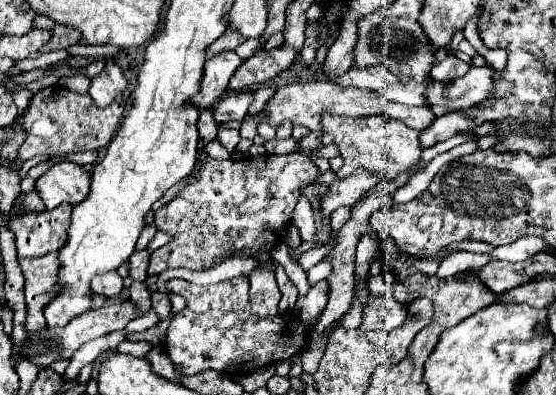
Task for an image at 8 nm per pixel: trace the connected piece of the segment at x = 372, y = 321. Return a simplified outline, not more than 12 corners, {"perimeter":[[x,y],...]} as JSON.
{"perimeter":[[393,296],[363,304],[361,330],[401,326],[407,308]]}

